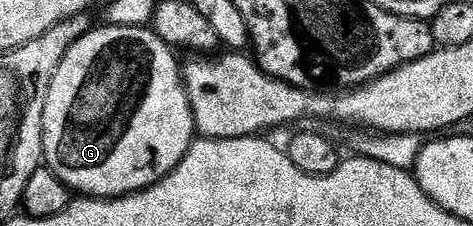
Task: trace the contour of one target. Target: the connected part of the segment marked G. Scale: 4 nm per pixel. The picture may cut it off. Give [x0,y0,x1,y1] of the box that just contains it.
[43,25,195,200]

